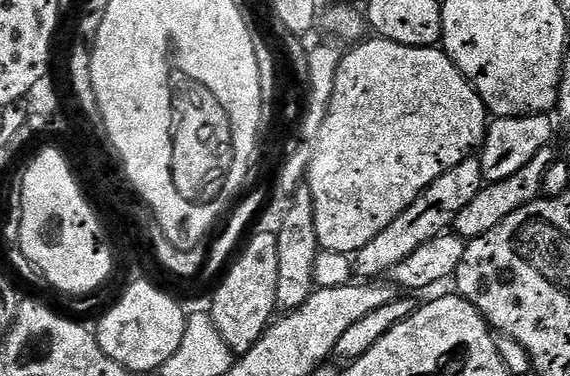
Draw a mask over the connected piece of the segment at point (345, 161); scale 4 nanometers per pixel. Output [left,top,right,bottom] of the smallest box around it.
[305,37,489,256]

